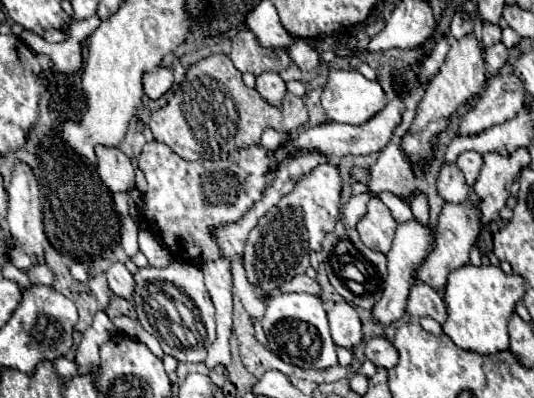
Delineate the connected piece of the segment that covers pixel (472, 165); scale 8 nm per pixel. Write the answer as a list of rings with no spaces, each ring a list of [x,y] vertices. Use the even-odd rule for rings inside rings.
[[[463,151],[459,157],[457,157],[457,163],[455,163],[461,173],[465,175],[465,181],[467,185],[473,185],[479,177],[479,171],[481,171],[481,165],[483,165],[483,157],[475,151]]]

